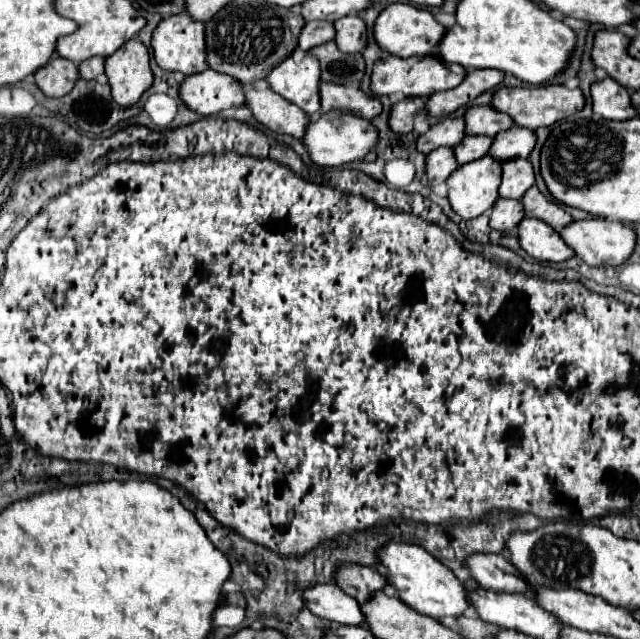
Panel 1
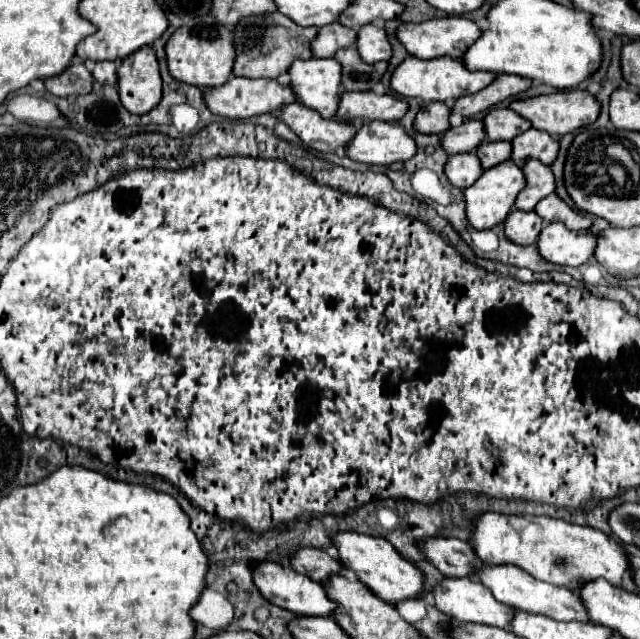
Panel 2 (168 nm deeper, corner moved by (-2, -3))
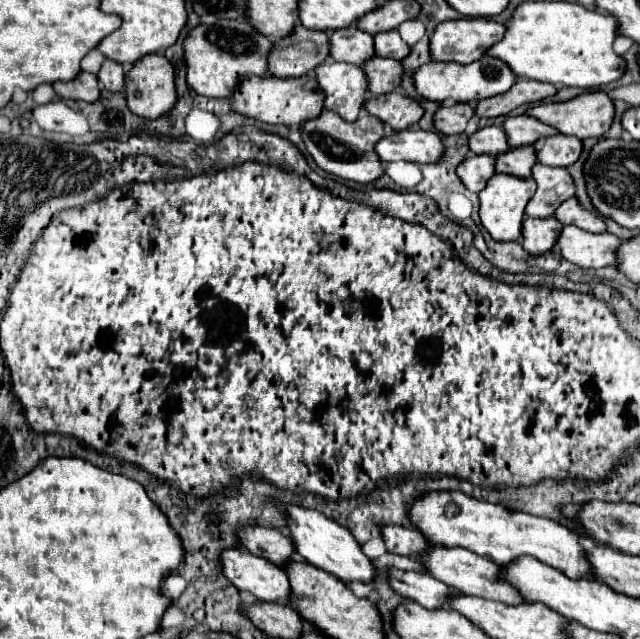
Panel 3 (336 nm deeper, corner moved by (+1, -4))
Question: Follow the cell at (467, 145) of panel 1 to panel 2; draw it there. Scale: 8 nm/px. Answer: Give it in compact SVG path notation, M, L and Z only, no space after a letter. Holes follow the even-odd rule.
M482 142L476 148L476 156L480 158L480 164L486 168L492 168L504 160L510 158L510 142Z

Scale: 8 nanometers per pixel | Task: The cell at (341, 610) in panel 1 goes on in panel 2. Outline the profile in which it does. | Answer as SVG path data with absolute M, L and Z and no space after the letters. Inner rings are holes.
M262 562L254 568L254 584L262 592L266 600L270 600L276 606L282 606L286 610L292 610L300 616L334 616L336 602L332 602L324 590L324 586L312 582L310 578L304 578L304 574L296 574L290 566L278 566L274 562Z

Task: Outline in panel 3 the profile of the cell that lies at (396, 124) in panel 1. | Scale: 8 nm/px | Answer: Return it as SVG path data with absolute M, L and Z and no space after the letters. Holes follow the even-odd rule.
M449 103L443 105L437 113L435 113L435 127L439 133L445 135L455 135L455 133L463 133L469 119L475 115L473 105L469 103Z

